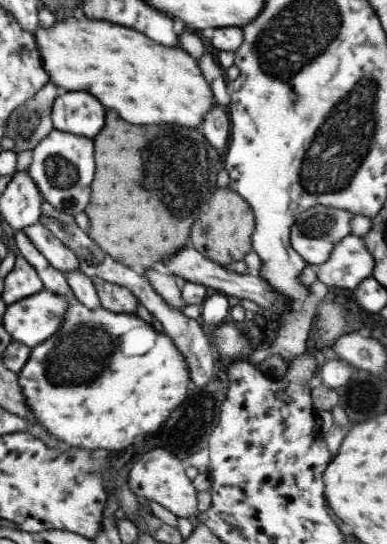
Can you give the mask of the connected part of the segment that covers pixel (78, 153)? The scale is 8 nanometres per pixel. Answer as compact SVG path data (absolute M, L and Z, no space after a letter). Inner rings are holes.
M52 128L32 149L27 175L40 191L40 196L54 208L74 216L84 209L90 197L90 181L94 175L92 141Z

